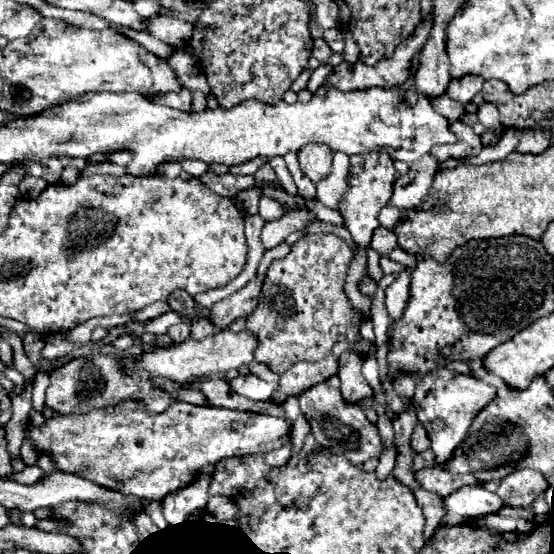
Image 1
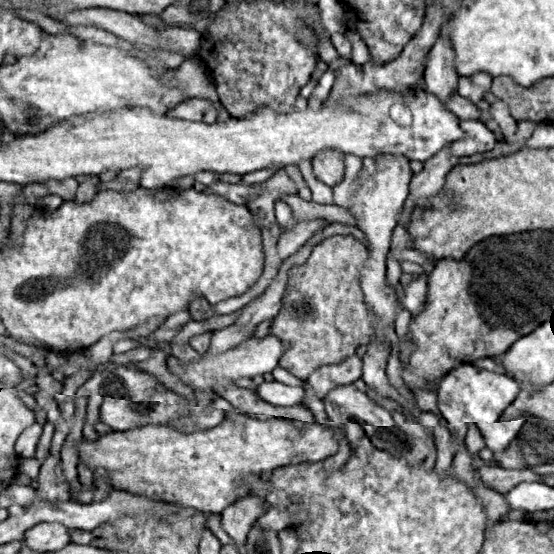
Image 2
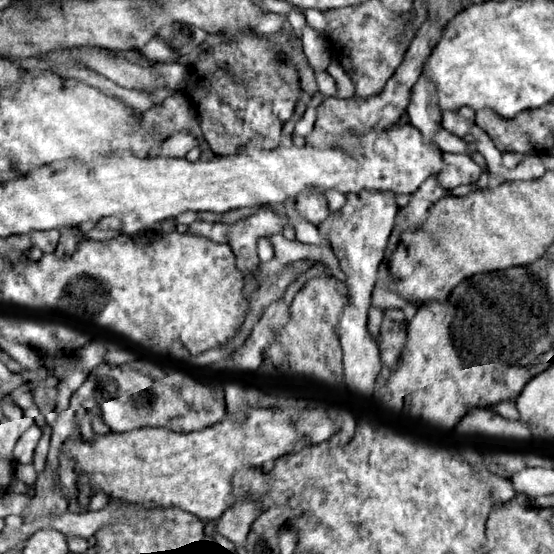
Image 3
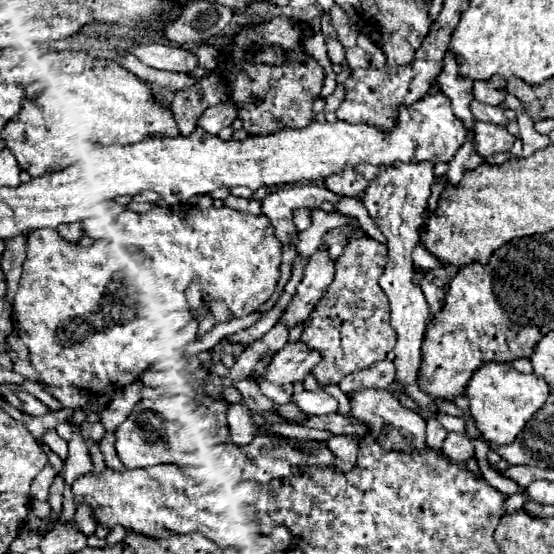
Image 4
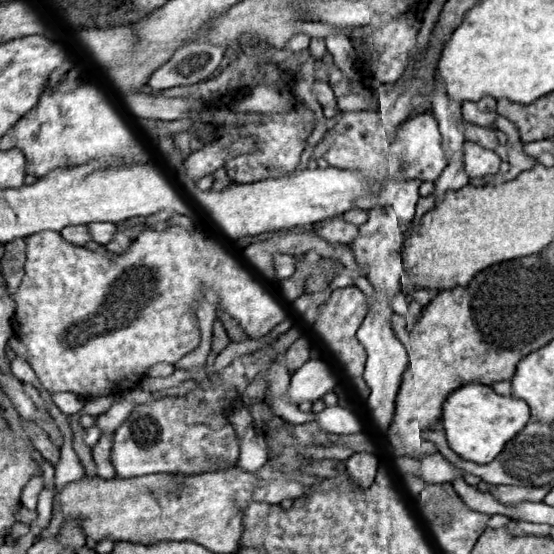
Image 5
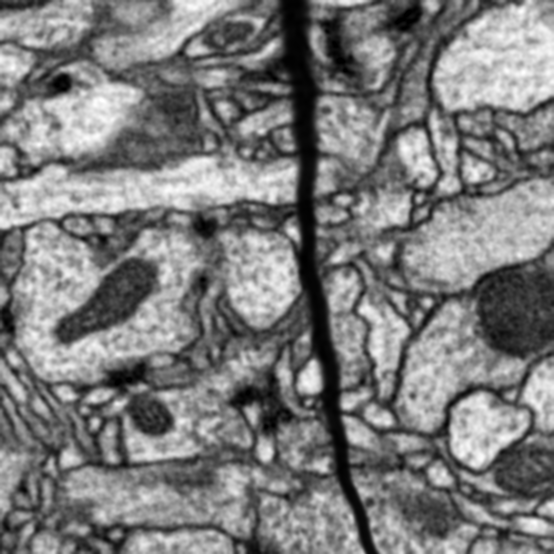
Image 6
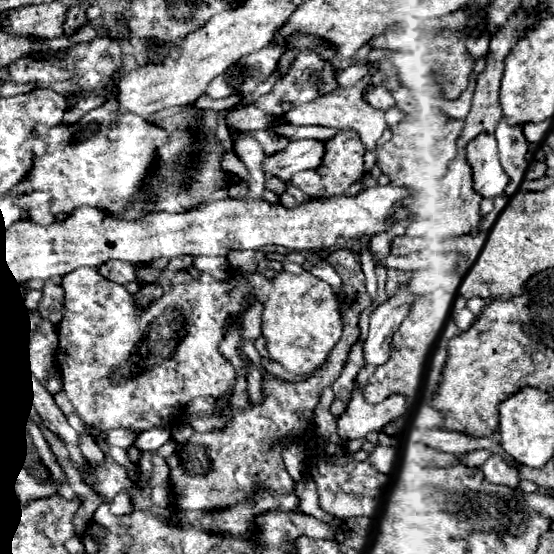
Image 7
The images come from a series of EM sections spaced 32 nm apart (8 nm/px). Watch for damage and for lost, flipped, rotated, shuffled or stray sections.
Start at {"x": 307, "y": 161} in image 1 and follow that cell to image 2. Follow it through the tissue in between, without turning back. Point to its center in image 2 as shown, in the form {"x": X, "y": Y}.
{"x": 328, "y": 168}

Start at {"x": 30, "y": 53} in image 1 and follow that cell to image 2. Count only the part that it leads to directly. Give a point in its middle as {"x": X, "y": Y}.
{"x": 66, "y": 77}

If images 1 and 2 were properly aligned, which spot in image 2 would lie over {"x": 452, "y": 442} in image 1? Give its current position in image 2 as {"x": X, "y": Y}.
{"x": 507, "y": 439}

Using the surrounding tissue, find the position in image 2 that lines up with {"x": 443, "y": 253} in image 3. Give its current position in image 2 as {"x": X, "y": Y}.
{"x": 459, "y": 217}

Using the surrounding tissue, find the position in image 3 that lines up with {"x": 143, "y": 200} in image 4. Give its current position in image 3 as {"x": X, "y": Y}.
{"x": 104, "y": 229}

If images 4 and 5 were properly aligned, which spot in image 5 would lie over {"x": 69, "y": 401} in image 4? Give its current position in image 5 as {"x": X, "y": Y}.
{"x": 66, "y": 407}

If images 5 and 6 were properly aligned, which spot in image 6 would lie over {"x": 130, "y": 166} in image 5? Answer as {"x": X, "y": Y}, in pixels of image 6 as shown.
{"x": 124, "y": 162}

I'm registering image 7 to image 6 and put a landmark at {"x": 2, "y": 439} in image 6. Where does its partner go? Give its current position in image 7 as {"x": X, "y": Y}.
{"x": 55, "y": 486}

